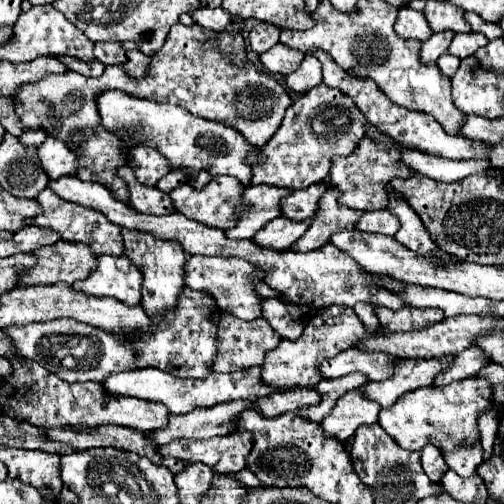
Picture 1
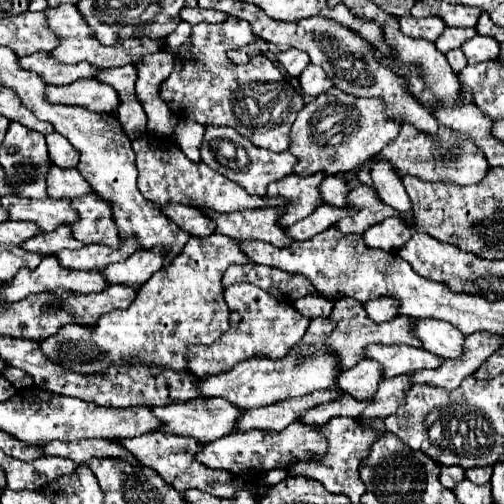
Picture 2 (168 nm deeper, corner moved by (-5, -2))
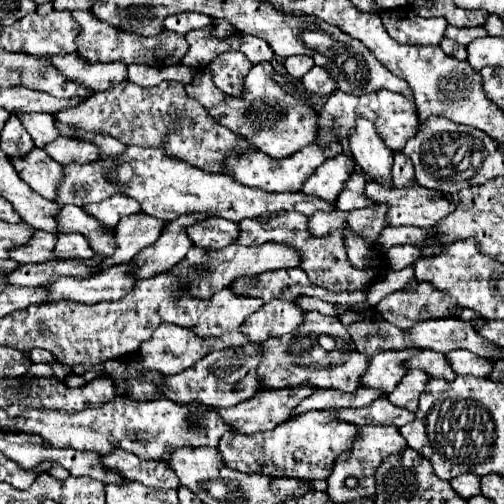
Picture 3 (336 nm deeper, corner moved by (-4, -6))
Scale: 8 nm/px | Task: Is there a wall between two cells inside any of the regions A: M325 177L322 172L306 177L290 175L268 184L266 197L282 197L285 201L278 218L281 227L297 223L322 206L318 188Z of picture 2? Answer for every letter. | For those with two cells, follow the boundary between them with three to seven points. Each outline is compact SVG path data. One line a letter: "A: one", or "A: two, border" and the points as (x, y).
A: one

